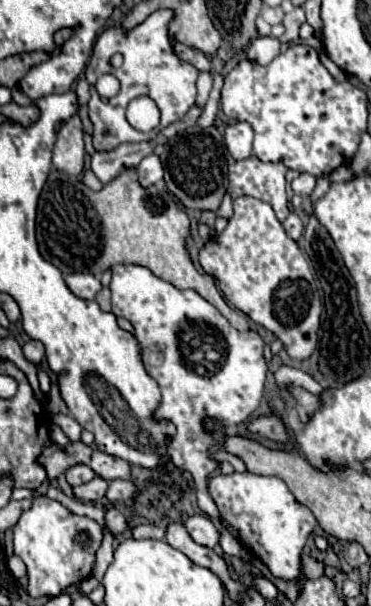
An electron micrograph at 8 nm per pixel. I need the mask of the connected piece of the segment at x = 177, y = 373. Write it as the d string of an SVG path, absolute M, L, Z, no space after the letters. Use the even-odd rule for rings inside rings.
M115 265L113 267L113 279L111 279L111 303L113 313L117 317L125 317L131 321L135 329L135 337L143 349L143 365L145 371L159 383L161 389L161 405L155 411L155 419L169 419L177 427L177 435L169 439L169 457L171 461L183 469L189 471L195 479L197 487L197 503L203 513L207 513L211 519L217 519L235 539L239 539L239 533L235 527L231 527L219 513L215 501L207 493L207 475L219 467L219 463L211 457L211 447L219 445L225 437L225 433L245 433L247 419L257 411L261 397L263 397L263 383L267 373L267 361L263 357L263 339L255 331L237 331L231 327L231 323L213 307L209 301L205 301L197 291L179 291L171 283L155 277L149 273L147 281L147 269L131 267L131 265ZM215 417L221 423L219 431L205 433L203 419Z

